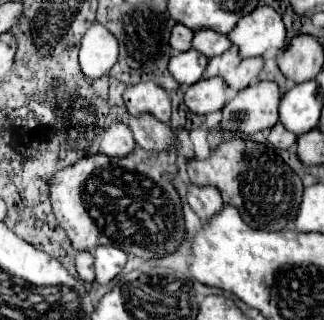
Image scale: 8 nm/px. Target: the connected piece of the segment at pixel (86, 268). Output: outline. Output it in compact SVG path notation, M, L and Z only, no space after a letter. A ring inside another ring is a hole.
M78 251L76 253L76 271L84 281L94 281L94 257L88 251Z

